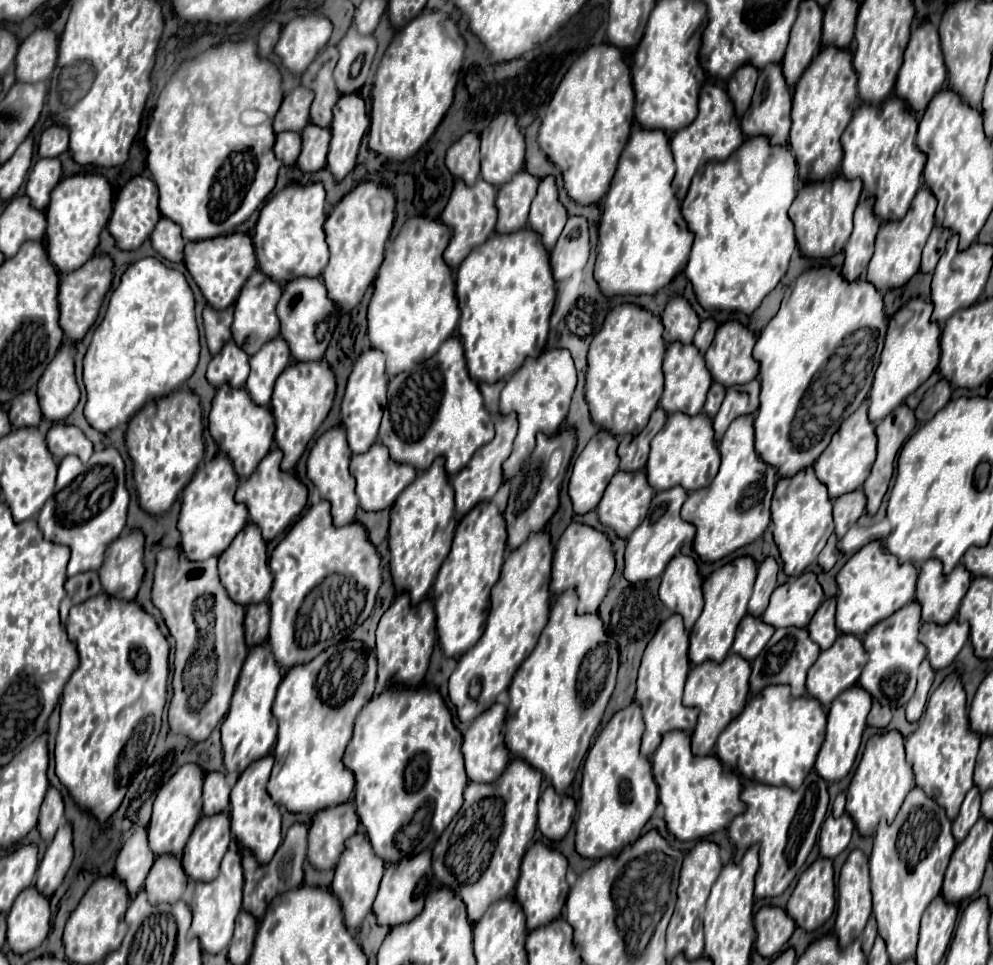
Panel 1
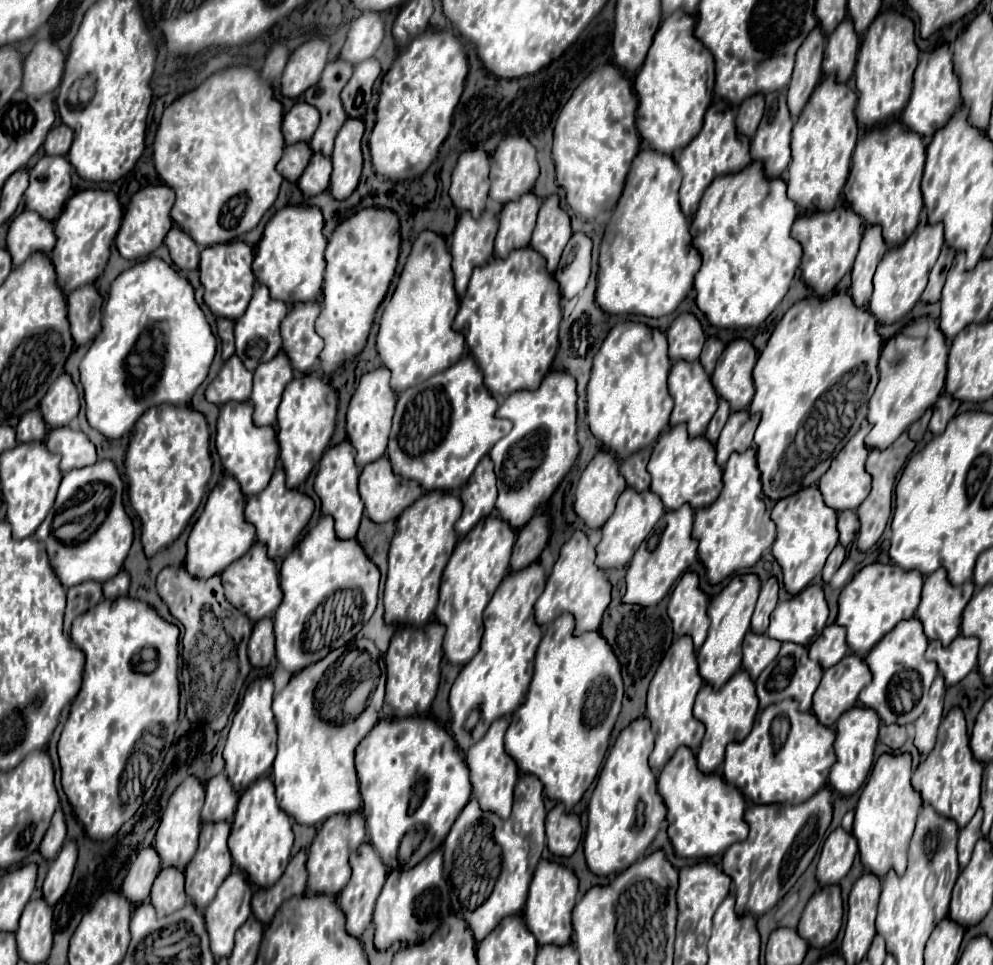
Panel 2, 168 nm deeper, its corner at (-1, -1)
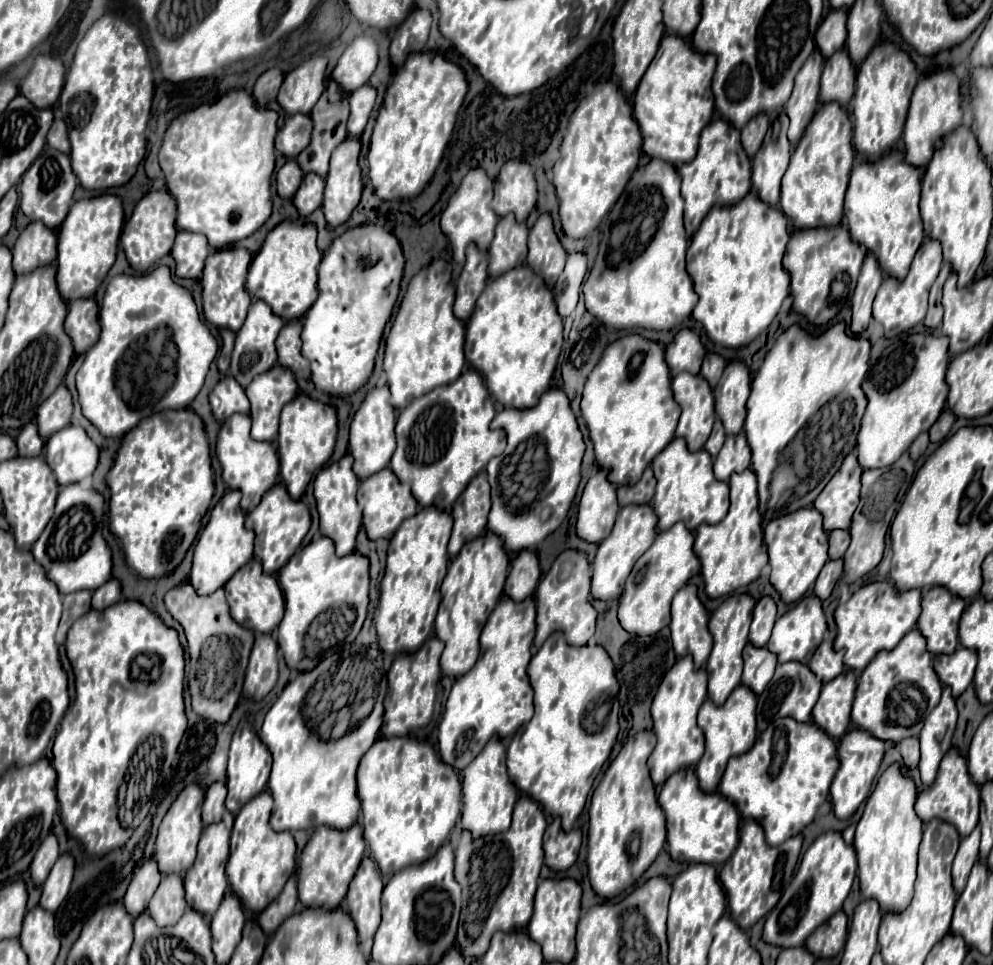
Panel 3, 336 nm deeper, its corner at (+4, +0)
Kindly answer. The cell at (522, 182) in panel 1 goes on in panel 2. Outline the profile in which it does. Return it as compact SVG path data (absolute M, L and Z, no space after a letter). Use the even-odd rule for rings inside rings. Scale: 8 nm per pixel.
M533 192L503 206L499 214L499 232L495 238L495 258L507 258L511 250L529 246L539 206L541 202Z

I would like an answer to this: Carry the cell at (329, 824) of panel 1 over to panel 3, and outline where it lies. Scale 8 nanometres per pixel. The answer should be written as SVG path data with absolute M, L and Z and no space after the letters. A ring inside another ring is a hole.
M352 825L348 829L328 829L328 827L316 829L300 855L300 865L298 865L300 903L304 907L336 909L348 891L348 883L352 881L362 861L364 851L366 851L366 843L360 825Z

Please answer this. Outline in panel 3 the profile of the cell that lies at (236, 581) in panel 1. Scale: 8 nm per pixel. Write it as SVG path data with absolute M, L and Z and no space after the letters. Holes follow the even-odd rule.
M252 559L248 565L240 567L224 585L224 593L230 605L230 615L234 621L238 621L240 625L256 631L256 633L272 633L276 629L276 625L280 623L280 617L284 613L284 597L280 593L280 585L278 581L264 573L260 569L260 563L256 559Z

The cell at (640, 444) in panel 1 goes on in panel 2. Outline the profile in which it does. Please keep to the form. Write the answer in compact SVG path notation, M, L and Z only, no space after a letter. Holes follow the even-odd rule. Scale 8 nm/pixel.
M645 448L645 450L633 454L629 460L621 462L621 466L619 466L619 472L625 478L627 486L631 486L637 492L649 490L649 482L651 482L649 472L647 472L649 456L651 456L651 448Z

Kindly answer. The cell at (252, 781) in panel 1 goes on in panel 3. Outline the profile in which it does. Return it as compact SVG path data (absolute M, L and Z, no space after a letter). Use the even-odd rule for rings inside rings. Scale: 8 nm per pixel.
M268 791L258 793L252 797L236 815L234 829L230 837L230 861L226 867L230 889L242 899L242 903L260 913L268 901L272 901L280 889L284 887L284 881L294 871L294 855L296 855L296 843L290 831L276 833L270 829L270 811L272 811L272 795Z

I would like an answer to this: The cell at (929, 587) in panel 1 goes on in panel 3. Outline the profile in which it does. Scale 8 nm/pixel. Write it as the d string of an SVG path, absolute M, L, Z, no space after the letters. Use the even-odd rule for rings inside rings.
M932 587L924 597L922 597L922 613L918 619L918 629L926 637L926 649L936 655L936 653L952 653L958 647L958 619L966 607L966 601L962 597L954 597L948 593L944 587Z

